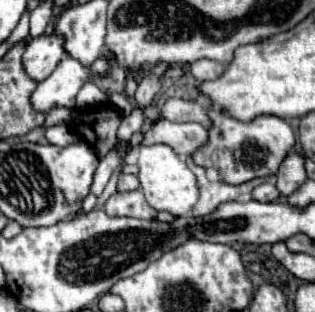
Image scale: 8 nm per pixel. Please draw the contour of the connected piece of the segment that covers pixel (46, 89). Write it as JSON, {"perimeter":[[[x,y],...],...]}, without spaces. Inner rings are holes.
{"perimeter":[[[65,56],[55,68],[55,72],[47,80],[37,84],[31,94],[31,106],[43,114],[49,114],[49,110],[57,106],[73,108],[79,88],[87,80],[91,80],[93,74],[105,74],[107,68],[107,58],[97,58],[91,68],[83,68],[77,60]]]}

